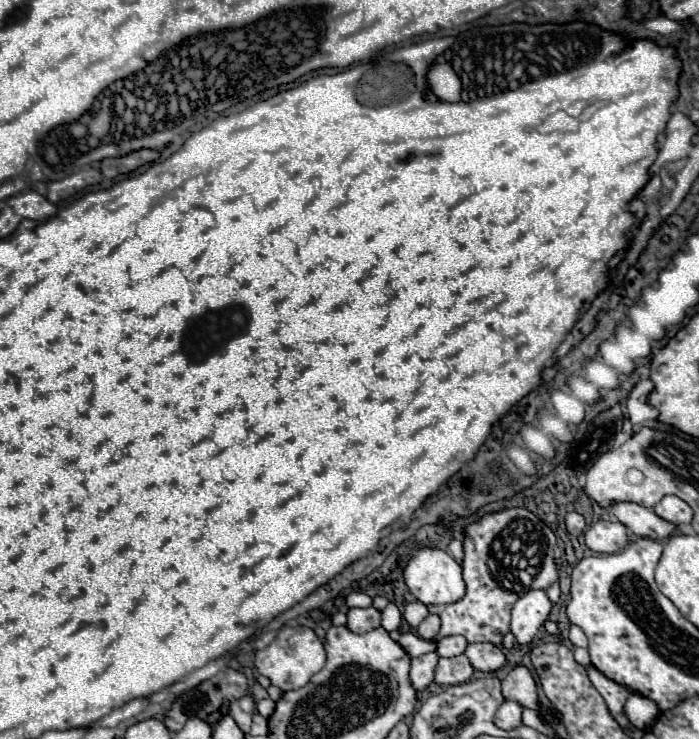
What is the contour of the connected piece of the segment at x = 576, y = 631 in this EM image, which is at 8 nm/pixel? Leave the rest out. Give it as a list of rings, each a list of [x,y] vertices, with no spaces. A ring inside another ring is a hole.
[[[571,626],[571,630],[569,630],[569,640],[571,640],[573,646],[583,646],[583,648],[587,648],[587,636],[585,636],[585,632],[583,632],[579,626]]]

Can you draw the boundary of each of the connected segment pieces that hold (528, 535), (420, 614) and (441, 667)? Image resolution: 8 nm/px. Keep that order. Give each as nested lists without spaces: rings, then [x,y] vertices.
[[[505,508],[499,512],[491,512],[471,522],[465,528],[463,540],[463,580],[467,584],[467,594],[443,608],[439,614],[441,630],[437,638],[425,640],[425,644],[417,644],[417,636],[407,632],[401,634],[399,644],[403,650],[415,658],[437,648],[441,638],[461,634],[467,642],[491,642],[501,646],[503,636],[509,632],[511,608],[525,590],[541,588],[547,590],[549,584],[557,582],[557,566],[555,566],[555,534],[553,530],[541,522],[527,508]]]
[[[409,602],[409,604],[405,606],[405,612],[403,612],[403,618],[409,622],[409,626],[411,626],[413,630],[415,630],[427,616],[429,616],[429,610],[427,610],[427,606],[421,604],[421,602]]]
[[[465,654],[453,656],[453,658],[439,658],[437,670],[435,670],[435,682],[443,686],[463,684],[475,676],[475,668],[471,666],[469,658]]]

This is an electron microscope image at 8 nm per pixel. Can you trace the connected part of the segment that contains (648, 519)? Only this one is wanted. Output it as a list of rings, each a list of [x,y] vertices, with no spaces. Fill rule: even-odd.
[[[615,502],[609,506],[609,510],[623,526],[627,526],[637,536],[663,540],[675,532],[675,526],[671,522],[657,518],[657,514],[653,510],[633,504],[633,502]],[[657,528],[659,528],[659,532],[657,532]]]

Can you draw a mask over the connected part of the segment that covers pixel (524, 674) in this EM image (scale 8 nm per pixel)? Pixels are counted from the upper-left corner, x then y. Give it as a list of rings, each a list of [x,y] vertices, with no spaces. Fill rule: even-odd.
[[[525,666],[513,668],[501,682],[501,692],[505,700],[513,700],[523,708],[539,710],[539,698],[537,698],[537,686],[531,676],[531,672]]]

